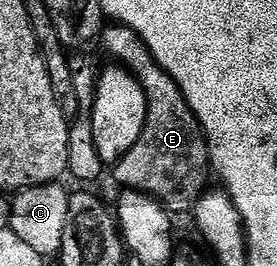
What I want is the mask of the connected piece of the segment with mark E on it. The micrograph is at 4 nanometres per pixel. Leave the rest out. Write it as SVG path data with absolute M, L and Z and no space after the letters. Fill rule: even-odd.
M120 24L106 25L99 46L114 58L114 63L127 67L146 94L145 127L135 146L113 166L116 182L124 189L137 190L155 198L172 215L185 214L188 210L190 213L206 193L208 186L205 185L211 179L209 145L205 143L205 133L195 112L191 112L179 84L171 80L134 30Z

